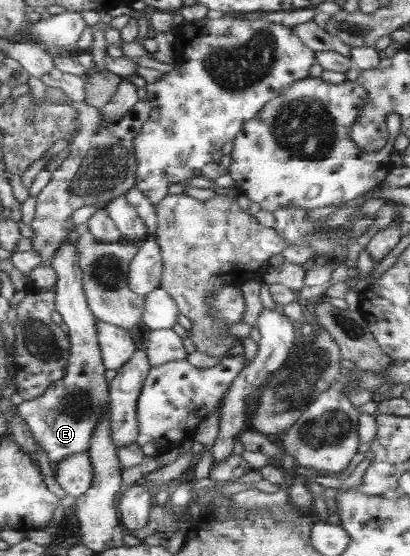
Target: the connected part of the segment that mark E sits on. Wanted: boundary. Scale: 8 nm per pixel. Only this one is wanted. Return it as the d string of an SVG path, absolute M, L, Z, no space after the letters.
M71 241L65 243L52 260L53 268L59 272L57 292L57 312L64 319L64 326L71 333L73 342L72 361L68 365L68 375L46 390L45 396L25 400L18 410L28 426L32 428L37 441L42 444L50 462L61 463L68 456L92 450L98 426L111 406L111 382L106 378L105 356L102 355L99 319L90 307L85 290L84 272L77 246Z

